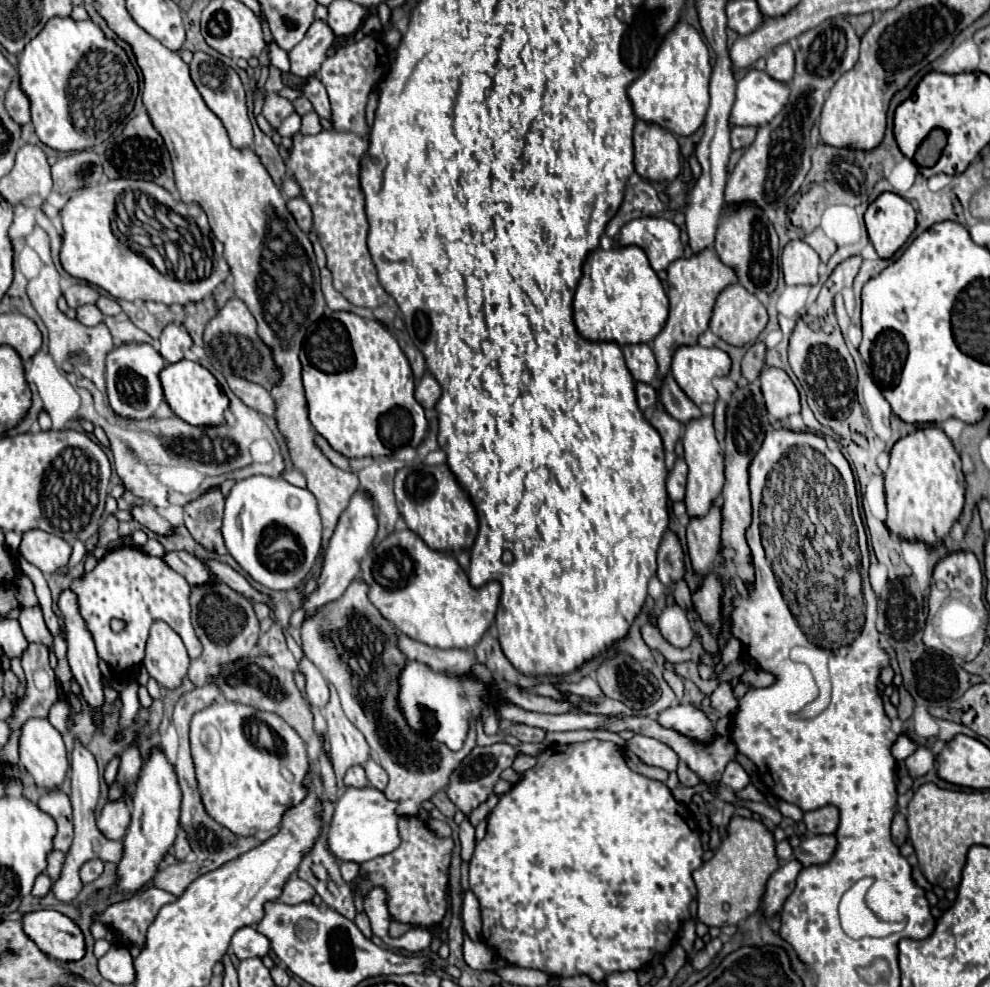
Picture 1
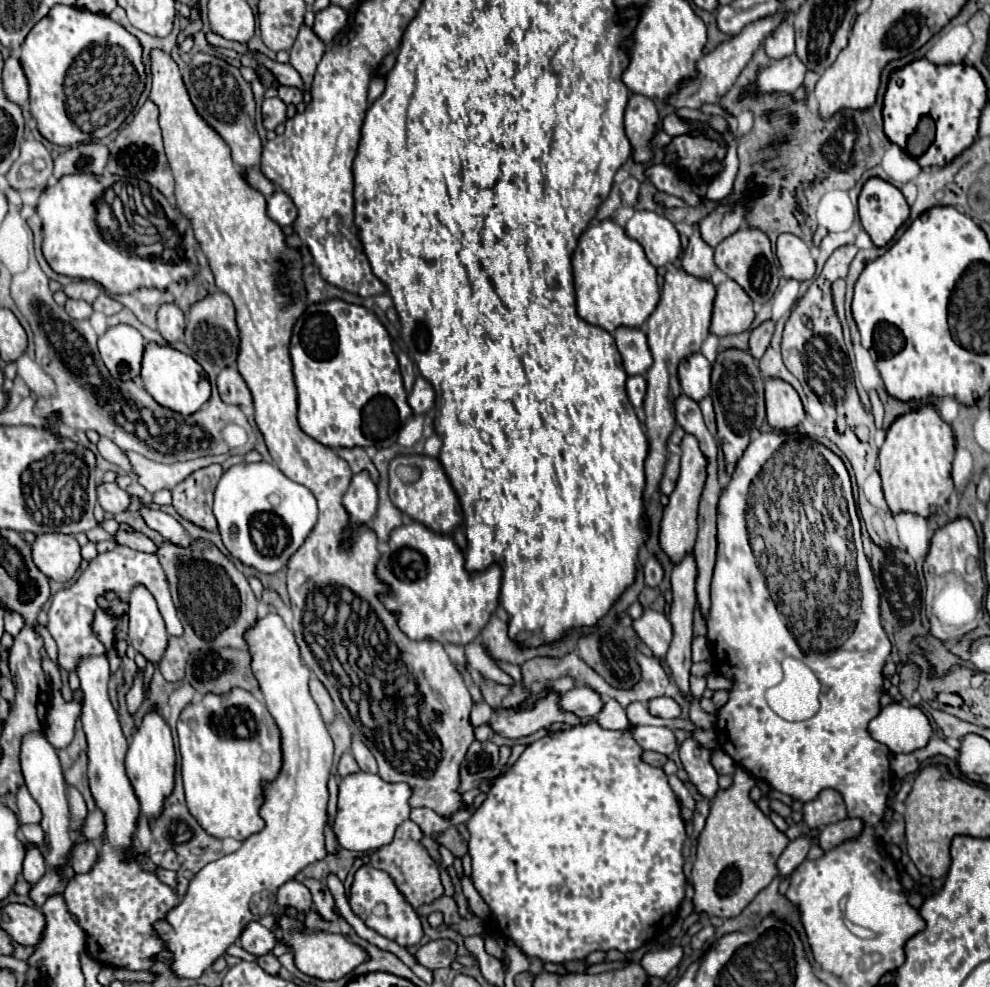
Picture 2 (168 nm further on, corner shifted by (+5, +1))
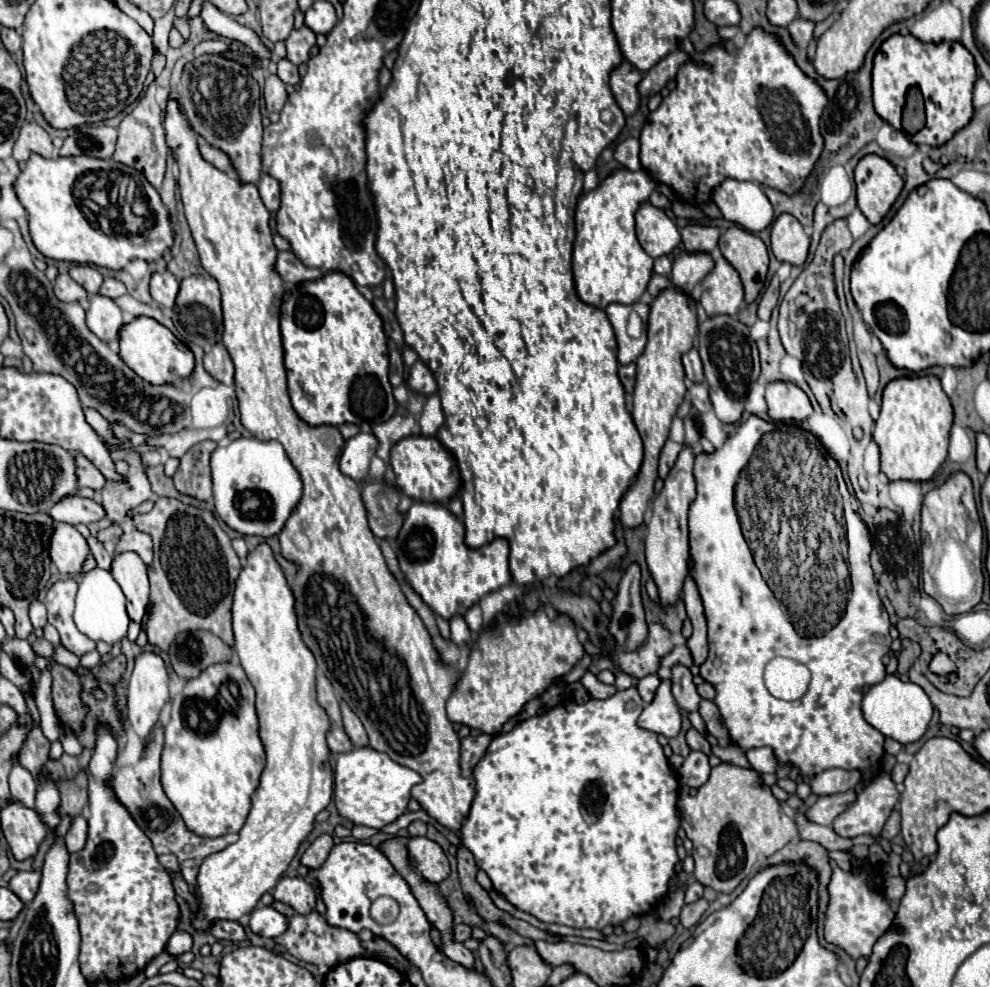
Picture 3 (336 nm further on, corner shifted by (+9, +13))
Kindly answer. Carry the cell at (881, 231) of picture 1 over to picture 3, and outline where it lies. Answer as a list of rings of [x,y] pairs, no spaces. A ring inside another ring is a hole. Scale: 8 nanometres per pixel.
[[[878,155],[862,157],[854,173],[858,209],[872,225],[878,225],[900,195],[904,181],[896,169]]]

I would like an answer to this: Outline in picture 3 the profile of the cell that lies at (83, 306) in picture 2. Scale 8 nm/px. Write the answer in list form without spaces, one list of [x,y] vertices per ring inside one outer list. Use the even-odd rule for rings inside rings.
[[[60,273],[58,279],[54,281],[54,293],[60,301],[64,303],[72,303],[72,301],[82,301],[88,297],[88,293],[84,291],[82,285],[78,285],[76,281],[72,281],[68,277],[68,273]]]

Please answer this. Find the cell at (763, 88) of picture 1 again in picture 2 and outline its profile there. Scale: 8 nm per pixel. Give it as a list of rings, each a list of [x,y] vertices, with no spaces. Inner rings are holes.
[[[792,53],[792,57],[784,57],[780,61],[774,61],[770,67],[762,69],[756,77],[758,91],[760,93],[774,93],[774,91],[796,91],[804,81],[806,69],[800,57]]]

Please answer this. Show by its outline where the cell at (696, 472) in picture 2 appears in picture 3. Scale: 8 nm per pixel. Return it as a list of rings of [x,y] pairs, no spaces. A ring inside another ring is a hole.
[[[684,445],[680,451],[676,465],[670,469],[664,489],[660,495],[654,499],[656,503],[652,505],[650,513],[650,523],[646,523],[648,533],[646,533],[646,563],[648,569],[658,585],[660,591],[660,601],[662,605],[674,605],[674,601],[682,593],[682,583],[684,577],[688,575],[688,561],[690,561],[690,545],[688,545],[688,507],[692,503],[692,497],[696,497],[696,485],[694,485],[694,451]]]

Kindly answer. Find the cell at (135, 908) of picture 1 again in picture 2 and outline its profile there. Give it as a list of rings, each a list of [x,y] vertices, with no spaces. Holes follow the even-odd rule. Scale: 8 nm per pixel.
[[[104,655],[100,657],[86,657],[78,665],[78,677],[84,691],[84,703],[82,703],[82,727],[88,739],[88,783],[92,797],[96,801],[96,807],[104,813],[104,835],[102,835],[102,847],[98,853],[96,865],[82,875],[74,875],[70,883],[64,889],[64,899],[68,905],[68,911],[76,917],[78,925],[86,933],[86,951],[88,955],[98,961],[100,965],[120,967],[120,969],[132,969],[132,971],[146,971],[154,965],[154,957],[164,951],[164,941],[154,931],[154,923],[164,919],[170,909],[174,909],[180,899],[174,889],[164,885],[156,877],[156,865],[152,859],[144,853],[134,855],[132,853],[132,837],[138,831],[138,817],[140,817],[140,803],[136,801],[136,793],[132,789],[132,783],[124,771],[124,755],[128,751],[126,737],[122,733],[116,709],[112,707],[106,691],[106,683],[110,679],[110,667],[108,659]]]

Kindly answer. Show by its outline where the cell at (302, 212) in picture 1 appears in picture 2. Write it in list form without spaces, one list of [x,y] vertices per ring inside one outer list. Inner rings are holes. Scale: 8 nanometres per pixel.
[[[276,189],[276,191],[272,193],[272,197],[268,197],[268,215],[270,215],[280,227],[284,227],[284,225],[292,225],[292,223],[294,223],[298,211],[296,211],[292,199],[290,199],[286,193],[284,193],[282,189]]]

